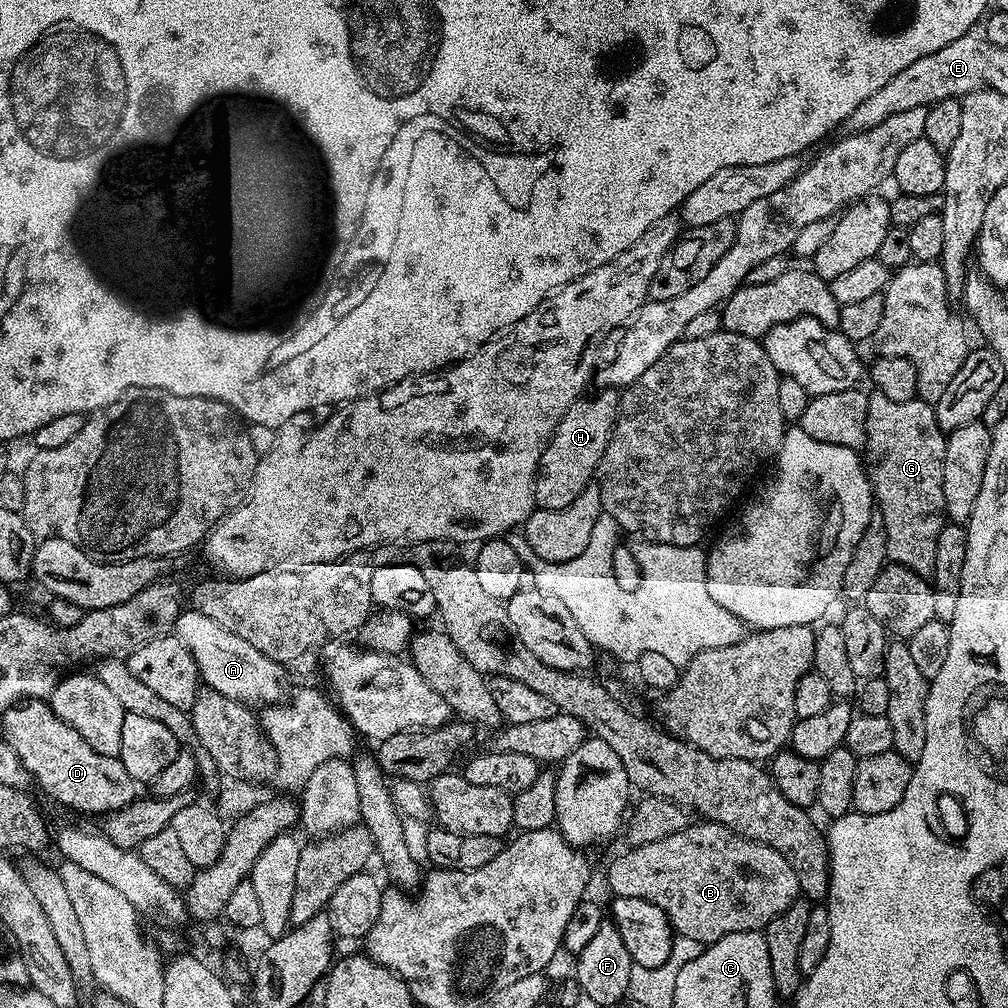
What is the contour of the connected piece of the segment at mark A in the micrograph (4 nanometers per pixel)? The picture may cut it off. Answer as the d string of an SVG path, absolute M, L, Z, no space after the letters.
M181 611L176 618L174 635L180 639L182 646L186 646L186 650L190 650L200 671L201 681L207 687L218 690L218 694L226 694L226 698L234 698L249 706L271 706L285 699L285 669L266 658L262 650L254 650L254 646L238 638L238 634L230 634L230 630L206 618L206 614Z

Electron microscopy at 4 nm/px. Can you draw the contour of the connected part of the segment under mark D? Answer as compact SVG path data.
M11 707L2 713L3 739L12 745L35 787L44 792L52 788L53 798L76 812L107 814L125 808L130 801L137 799L138 782L126 774L126 766L122 766L119 755L94 750L94 746L90 746L90 742L86 742L86 738L65 720L52 724L52 719L50 715L38 718L38 726L32 726L20 710Z

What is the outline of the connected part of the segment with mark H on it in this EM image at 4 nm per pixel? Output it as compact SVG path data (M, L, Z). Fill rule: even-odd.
M604 388L597 396L585 395L566 410L566 414L558 422L558 426L552 431L552 437L544 445L544 453L540 464L536 467L536 474L532 482L532 494L535 503L546 510L562 510L562 506L570 506L582 490L586 490L588 484L593 483L596 471L600 465L600 459L608 448L608 442L612 438L612 430L616 426L616 414L620 410L620 392L614 388Z

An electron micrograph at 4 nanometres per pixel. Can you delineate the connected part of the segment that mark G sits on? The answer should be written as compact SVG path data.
M873 391L868 397L864 448L872 495L886 530L889 561L919 576L931 577L938 534L946 523L942 494L946 433L938 426L935 407L919 398L892 402L883 393Z

